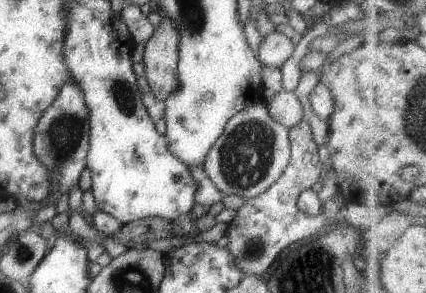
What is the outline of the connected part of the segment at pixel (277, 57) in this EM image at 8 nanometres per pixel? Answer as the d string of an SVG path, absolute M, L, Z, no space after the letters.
M274 30L260 41L256 57L261 65L279 68L292 55L294 46L290 36Z

